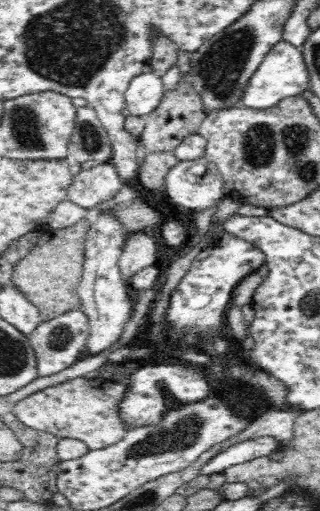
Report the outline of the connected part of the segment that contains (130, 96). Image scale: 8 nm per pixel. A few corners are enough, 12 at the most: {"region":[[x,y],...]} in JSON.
{"region":[[145,70],[125,91],[130,115],[146,116],[165,89],[159,73]]}

